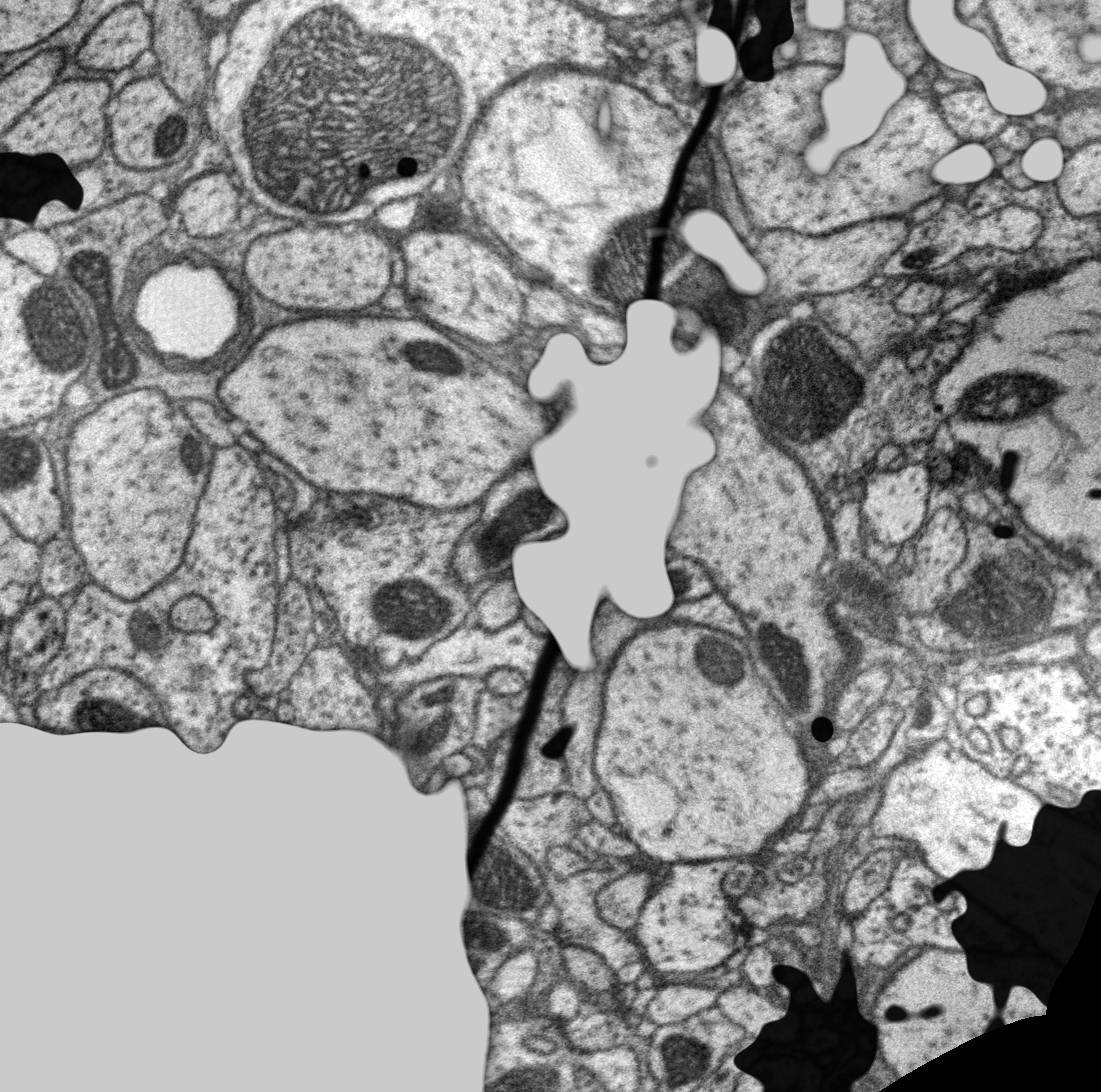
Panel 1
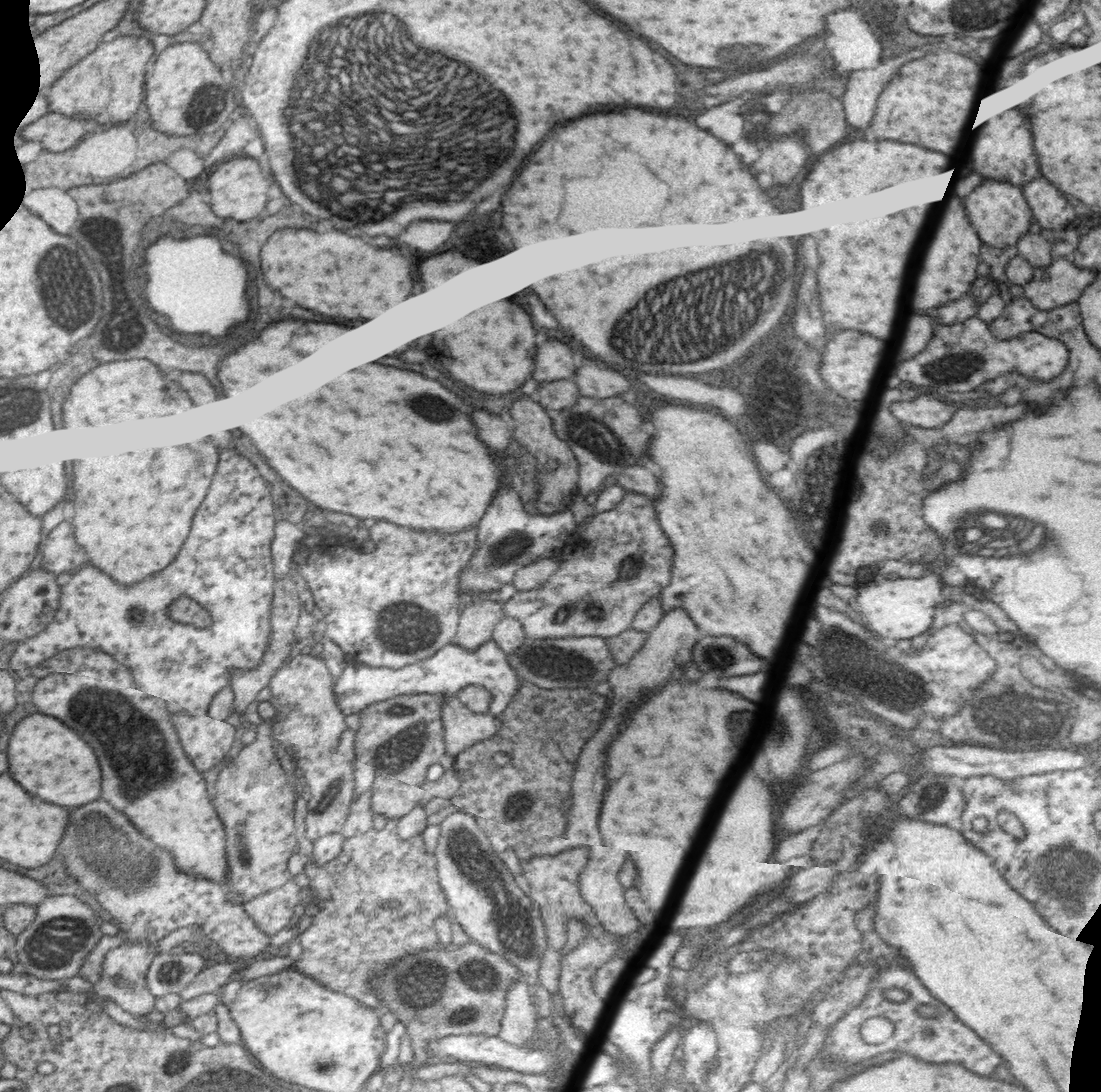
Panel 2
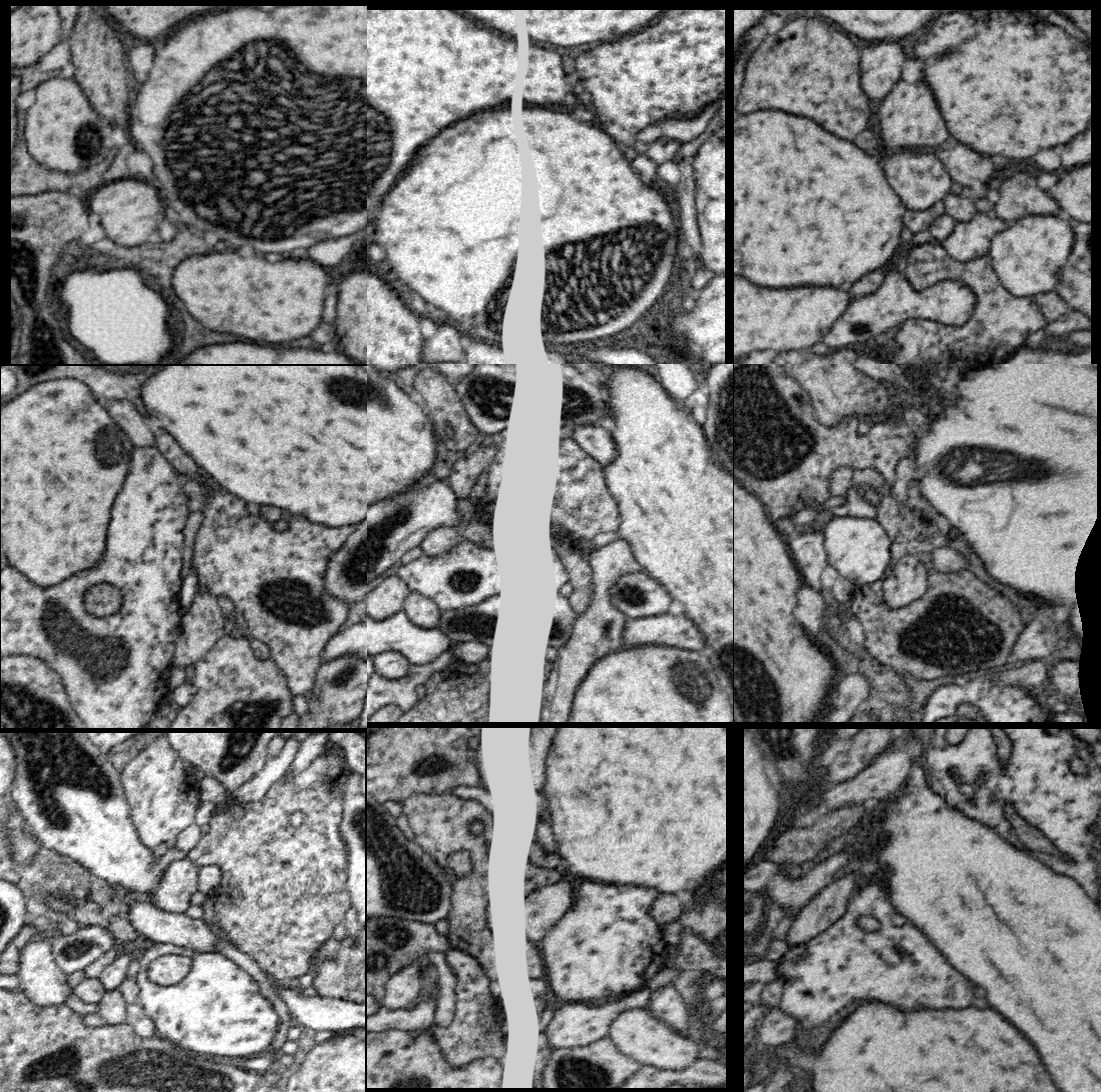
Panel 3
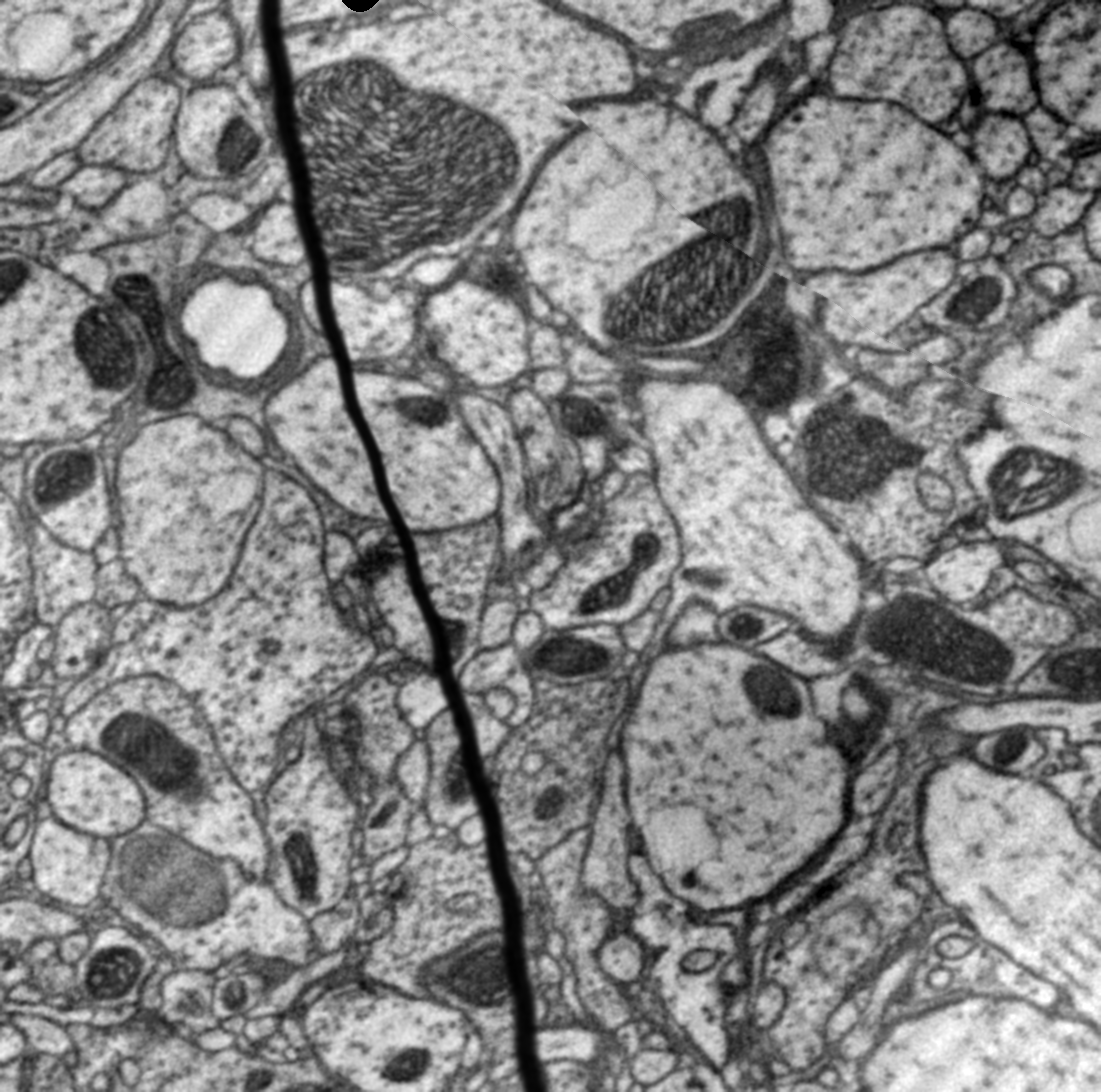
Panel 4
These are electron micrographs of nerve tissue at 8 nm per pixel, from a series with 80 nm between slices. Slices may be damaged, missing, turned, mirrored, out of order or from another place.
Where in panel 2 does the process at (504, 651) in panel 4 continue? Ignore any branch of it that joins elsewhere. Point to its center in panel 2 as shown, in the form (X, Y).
(360, 685)

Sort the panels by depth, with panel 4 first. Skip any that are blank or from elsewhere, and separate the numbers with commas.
4, 2, 1, 3

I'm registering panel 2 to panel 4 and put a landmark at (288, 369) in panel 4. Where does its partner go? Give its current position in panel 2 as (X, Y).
(236, 322)

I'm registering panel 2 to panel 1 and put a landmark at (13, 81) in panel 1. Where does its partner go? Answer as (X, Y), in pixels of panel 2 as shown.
(54, 41)

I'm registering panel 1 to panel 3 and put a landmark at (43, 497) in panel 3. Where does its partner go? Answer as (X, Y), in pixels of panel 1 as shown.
(128, 513)

